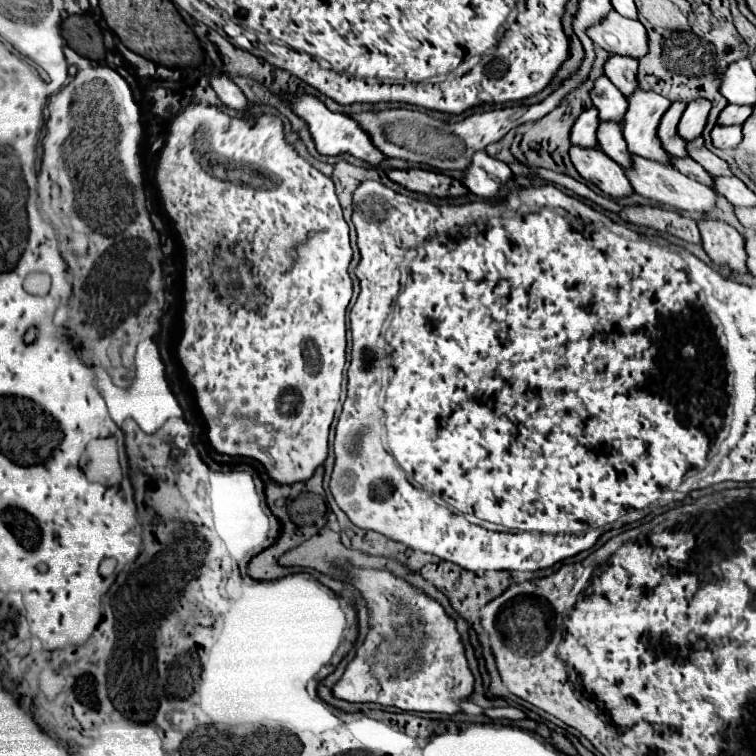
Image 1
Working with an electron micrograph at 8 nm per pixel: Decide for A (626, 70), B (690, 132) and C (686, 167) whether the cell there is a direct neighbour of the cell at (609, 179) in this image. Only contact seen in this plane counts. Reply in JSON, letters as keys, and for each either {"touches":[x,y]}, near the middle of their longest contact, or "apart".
{"A":"apart","B":"apart","C":"apart"}

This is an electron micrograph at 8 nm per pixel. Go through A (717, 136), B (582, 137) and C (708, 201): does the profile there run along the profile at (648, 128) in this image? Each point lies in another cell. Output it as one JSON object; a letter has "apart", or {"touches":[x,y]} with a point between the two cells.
{"A":"apart","B":"apart","C":{"touches":[651,159]}}

